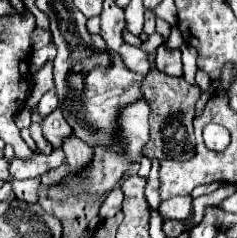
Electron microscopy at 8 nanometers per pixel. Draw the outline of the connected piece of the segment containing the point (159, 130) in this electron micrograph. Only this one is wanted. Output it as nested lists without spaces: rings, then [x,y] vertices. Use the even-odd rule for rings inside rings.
[[[150,70],[144,76],[142,82],[142,92],[146,102],[150,102],[150,142],[142,148],[142,154],[148,160],[176,160],[184,162],[194,156],[194,130],[192,130],[192,120],[194,120],[194,106],[196,100],[200,98],[200,88],[188,84],[184,78],[174,78],[168,74],[162,74],[158,70]]]

